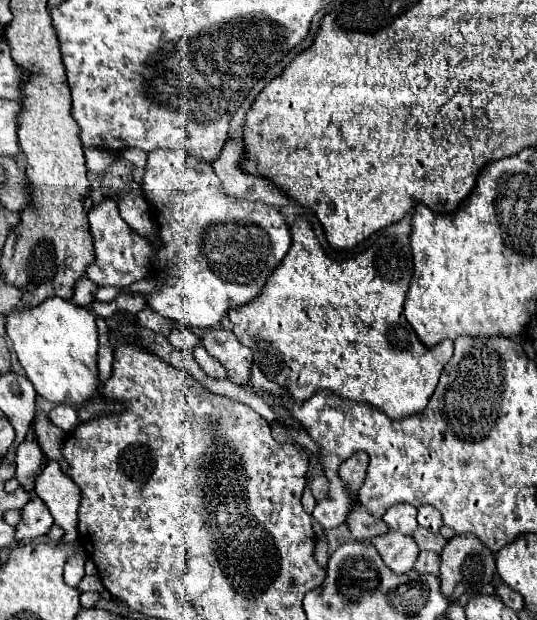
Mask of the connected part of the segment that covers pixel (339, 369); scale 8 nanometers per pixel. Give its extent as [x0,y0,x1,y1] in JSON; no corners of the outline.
[228,216,452,418]

